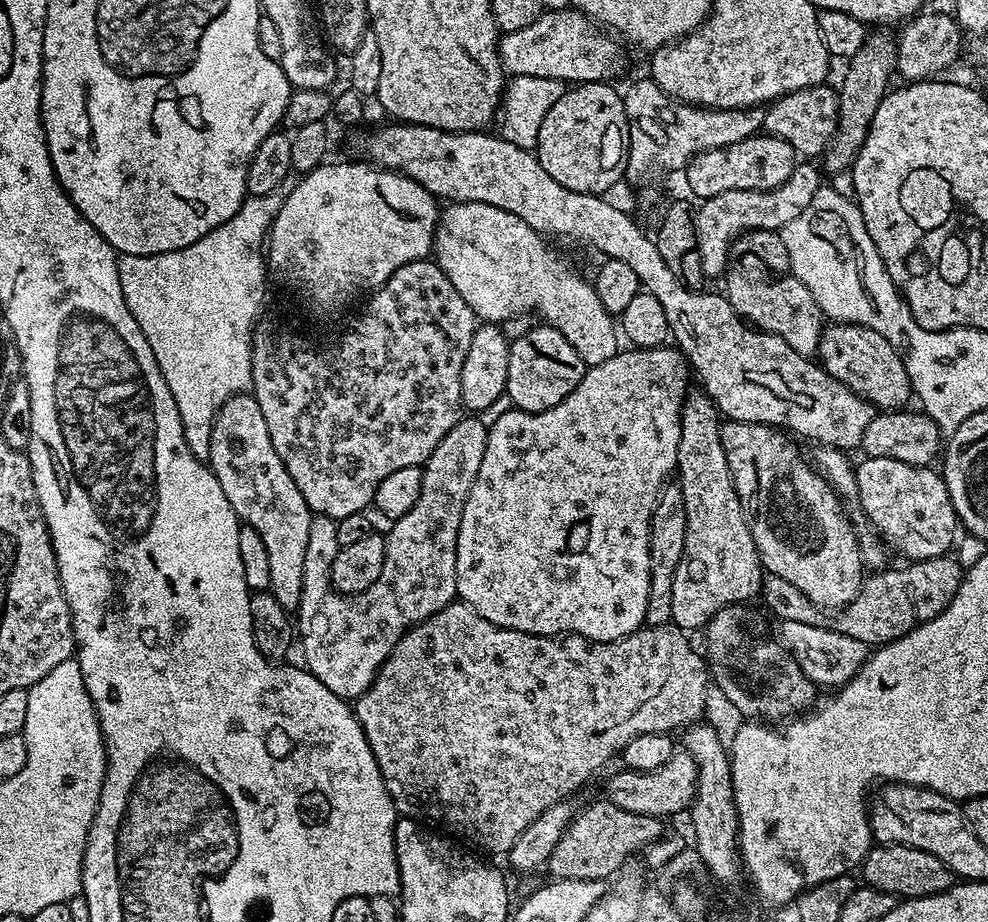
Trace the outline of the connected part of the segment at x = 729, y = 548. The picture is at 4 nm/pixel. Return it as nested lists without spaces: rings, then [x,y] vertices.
[[[703,390],[689,391],[684,398],[684,409],[680,415],[680,441],[676,472],[686,498],[686,546],[682,546],[682,562],[674,574],[674,591],[672,594],[671,623],[683,628],[685,633],[703,629],[708,619],[728,604],[744,604],[751,596],[759,597],[764,587],[764,565],[760,563],[760,552],[752,537],[752,528],[740,503],[734,478],[730,474],[730,462],[726,462],[726,450],[722,450],[720,426],[722,417],[715,404]]]

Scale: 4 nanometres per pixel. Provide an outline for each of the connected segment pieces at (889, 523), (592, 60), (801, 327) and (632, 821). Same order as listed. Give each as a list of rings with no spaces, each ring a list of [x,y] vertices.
[[[869,456],[861,461],[855,465],[856,500],[865,518],[876,527],[875,535],[891,551],[893,548],[901,552],[908,562],[932,560],[935,556],[951,553],[958,521],[943,475],[937,469],[935,472],[935,467],[919,468],[894,458]]]
[[[565,6],[561,12],[545,11],[537,20],[530,22],[530,26],[505,32],[499,37],[500,65],[509,77],[554,78],[576,84],[589,84],[595,80],[615,81],[615,76],[624,72],[621,41],[603,36],[596,32],[595,27],[597,25],[585,13],[577,12],[571,6]]]
[[[731,272],[726,276],[726,295],[730,306],[739,314],[741,320],[759,328],[761,332],[769,332],[782,338],[782,342],[798,350],[798,354],[809,358],[817,355],[820,333],[826,327],[826,320],[818,302],[814,302],[814,294],[810,294],[810,290],[802,286],[797,276],[780,274],[775,278],[768,278],[772,280],[759,280],[748,272]]]
[[[600,798],[597,804],[575,813],[570,826],[554,846],[546,868],[558,880],[603,880],[608,876],[615,877],[620,867],[635,852],[648,848],[664,832],[665,821],[659,816],[632,814],[630,810],[622,810],[614,806],[607,798]]]

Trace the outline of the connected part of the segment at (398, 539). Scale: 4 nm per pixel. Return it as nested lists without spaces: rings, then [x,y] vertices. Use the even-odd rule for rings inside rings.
[[[461,418],[455,426],[453,426],[446,438],[442,438],[442,442],[438,442],[438,446],[430,454],[430,458],[424,461],[422,465],[422,491],[418,494],[418,502],[414,502],[414,506],[410,506],[408,513],[395,521],[391,525],[392,528],[386,532],[386,543],[384,545],[384,561],[382,562],[382,570],[369,583],[365,592],[356,592],[353,596],[345,596],[342,592],[337,592],[332,587],[332,563],[336,557],[336,521],[331,520],[328,516],[313,515],[310,522],[310,534],[307,535],[306,541],[306,559],[302,565],[302,598],[300,599],[300,607],[298,609],[298,644],[304,647],[304,660],[308,671],[314,674],[314,678],[318,678],[318,682],[322,682],[322,686],[326,686],[330,690],[334,690],[334,694],[344,697],[345,700],[352,702],[356,697],[361,696],[370,685],[374,682],[374,678],[378,674],[378,670],[386,662],[386,658],[394,650],[394,646],[401,638],[408,633],[408,629],[414,625],[420,624],[426,618],[430,618],[438,610],[442,610],[446,605],[453,603],[457,599],[456,595],[456,547],[458,546],[458,526],[462,522],[462,510],[466,506],[466,498],[470,498],[470,486],[474,486],[474,478],[478,478],[478,469],[482,466],[482,458],[486,455],[486,438],[488,437],[489,425],[484,424],[478,418]]]

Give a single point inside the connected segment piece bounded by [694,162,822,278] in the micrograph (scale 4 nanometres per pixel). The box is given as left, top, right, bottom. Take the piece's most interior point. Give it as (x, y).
(720, 221)

